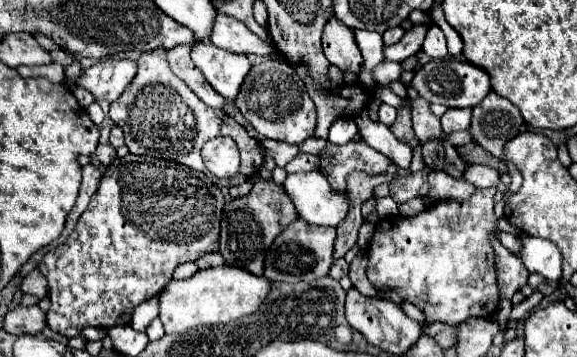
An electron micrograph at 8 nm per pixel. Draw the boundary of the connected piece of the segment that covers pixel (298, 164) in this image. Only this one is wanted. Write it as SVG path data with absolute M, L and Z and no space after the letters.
M302 153L302 155L294 157L284 169L286 169L286 173L296 173L296 171L314 171L314 169L318 169L318 157L316 157L316 155Z

